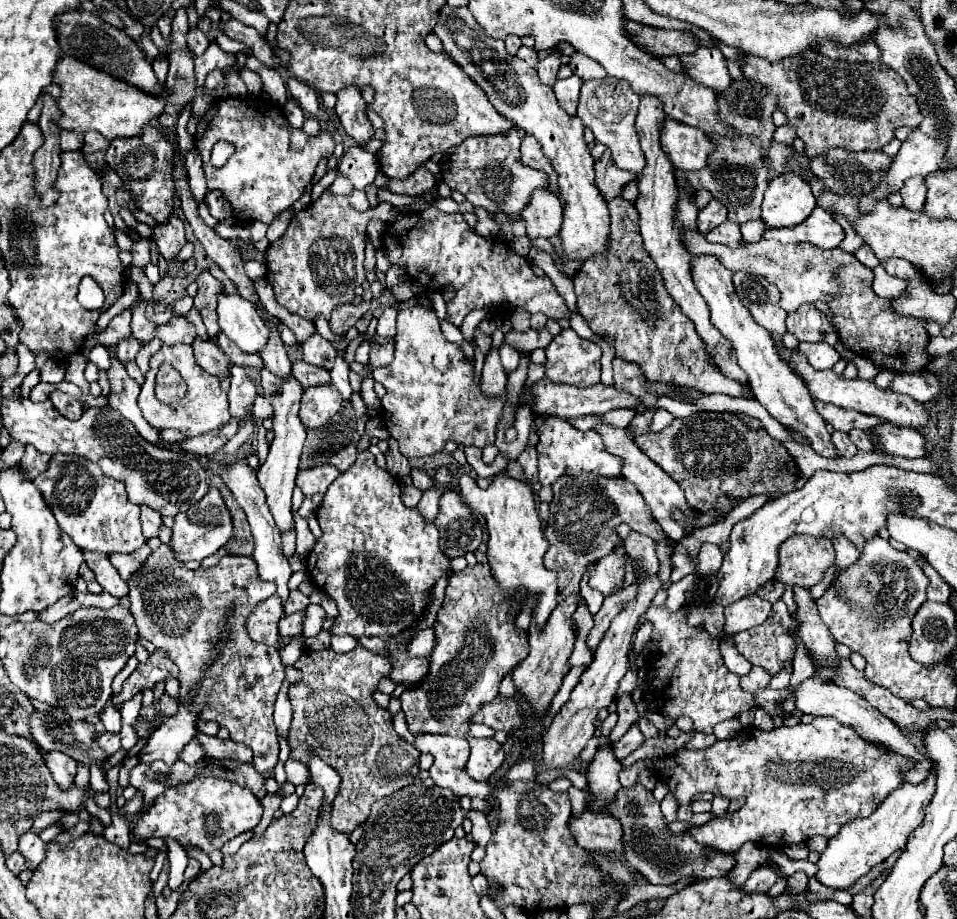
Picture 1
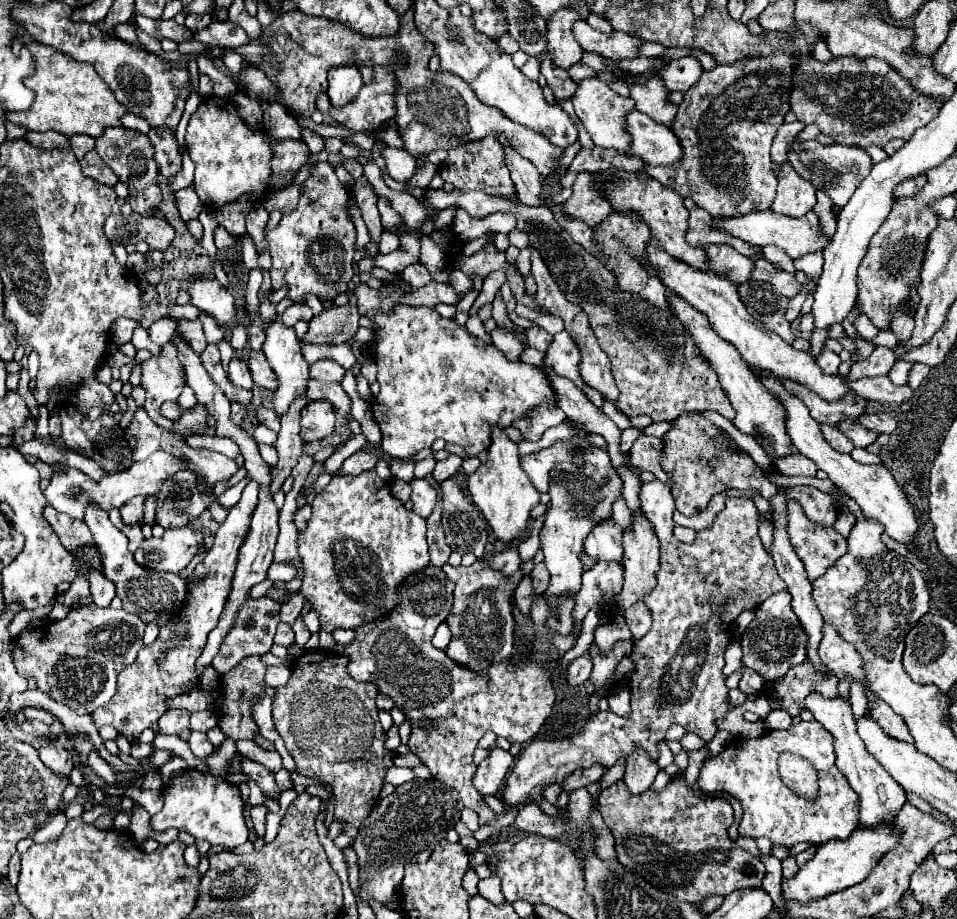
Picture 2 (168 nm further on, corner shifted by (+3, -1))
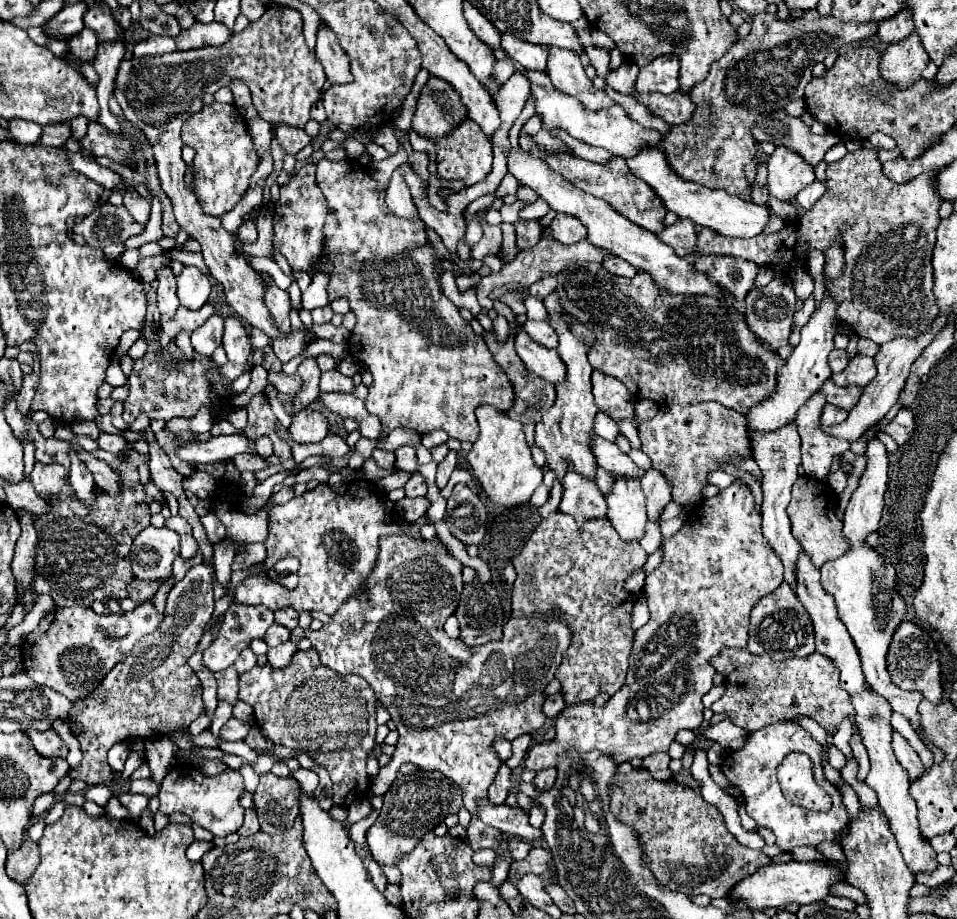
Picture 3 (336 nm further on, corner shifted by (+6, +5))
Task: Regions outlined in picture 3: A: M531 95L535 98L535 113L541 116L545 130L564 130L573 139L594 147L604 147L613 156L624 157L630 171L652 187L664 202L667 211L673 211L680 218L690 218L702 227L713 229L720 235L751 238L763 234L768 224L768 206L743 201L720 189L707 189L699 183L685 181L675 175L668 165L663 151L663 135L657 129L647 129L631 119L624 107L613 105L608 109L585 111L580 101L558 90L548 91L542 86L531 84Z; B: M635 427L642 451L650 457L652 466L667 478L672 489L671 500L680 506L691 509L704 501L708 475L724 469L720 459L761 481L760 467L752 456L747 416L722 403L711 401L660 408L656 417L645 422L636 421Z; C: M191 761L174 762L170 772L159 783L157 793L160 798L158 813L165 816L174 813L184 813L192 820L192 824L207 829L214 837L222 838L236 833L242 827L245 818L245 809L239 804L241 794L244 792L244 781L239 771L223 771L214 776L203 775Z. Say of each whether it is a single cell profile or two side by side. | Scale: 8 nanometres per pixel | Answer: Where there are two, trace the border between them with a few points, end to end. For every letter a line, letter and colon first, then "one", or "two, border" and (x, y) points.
A: two, border (661, 147), (644, 148), (627, 160)
B: one
C: one

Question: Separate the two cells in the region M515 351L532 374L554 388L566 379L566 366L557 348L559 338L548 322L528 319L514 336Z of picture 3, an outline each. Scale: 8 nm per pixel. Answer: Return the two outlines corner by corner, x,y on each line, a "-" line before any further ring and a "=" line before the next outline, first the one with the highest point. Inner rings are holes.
528,319
521,325
521,330
533,339
534,342
548,349
557,349
559,338
555,329
548,322
=
524,330
514,336
515,351
532,374
547,380
554,388
566,379
566,366
557,349
548,349
533,341

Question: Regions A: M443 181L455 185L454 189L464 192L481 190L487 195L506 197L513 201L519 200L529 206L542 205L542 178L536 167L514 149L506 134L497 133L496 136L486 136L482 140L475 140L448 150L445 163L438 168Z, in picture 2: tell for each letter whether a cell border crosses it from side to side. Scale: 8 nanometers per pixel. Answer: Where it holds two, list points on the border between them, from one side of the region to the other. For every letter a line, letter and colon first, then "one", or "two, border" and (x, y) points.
A: two, border (496, 136), (495, 139), (502, 148), (503, 160), (515, 187), (518, 199)

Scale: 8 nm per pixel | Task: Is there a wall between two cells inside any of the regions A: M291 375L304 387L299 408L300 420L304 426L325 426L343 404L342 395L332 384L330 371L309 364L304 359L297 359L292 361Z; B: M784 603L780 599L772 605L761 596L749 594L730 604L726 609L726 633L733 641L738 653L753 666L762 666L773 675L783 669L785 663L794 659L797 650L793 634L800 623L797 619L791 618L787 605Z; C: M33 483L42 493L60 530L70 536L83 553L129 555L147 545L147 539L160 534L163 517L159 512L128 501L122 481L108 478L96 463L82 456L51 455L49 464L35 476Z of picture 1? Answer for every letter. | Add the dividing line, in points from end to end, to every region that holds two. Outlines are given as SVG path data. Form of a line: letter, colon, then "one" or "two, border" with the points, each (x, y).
A: two, border (331, 383), (309, 385), (304, 389)
B: two, border (774, 605), (768, 617), (762, 623), (750, 629), (737, 631), (730, 637)
C: two, border (141, 505), (141, 529), (147, 538)

